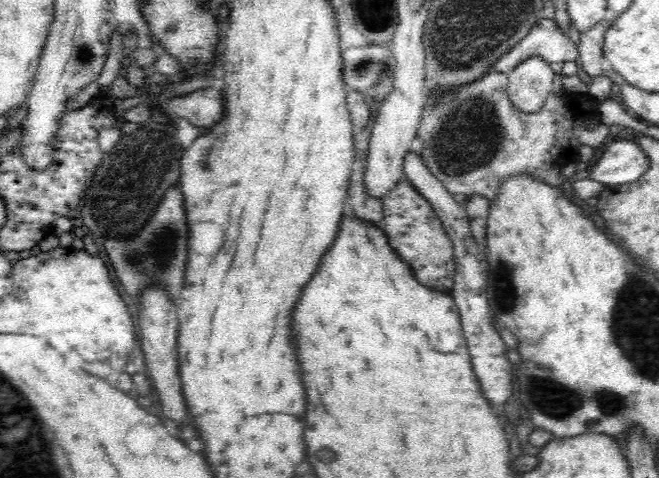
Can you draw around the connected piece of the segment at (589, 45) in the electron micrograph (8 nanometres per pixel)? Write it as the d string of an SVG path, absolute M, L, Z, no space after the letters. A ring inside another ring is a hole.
M602 19L592 28L581 33L578 62L591 78L602 75L604 34L612 24L613 21Z

